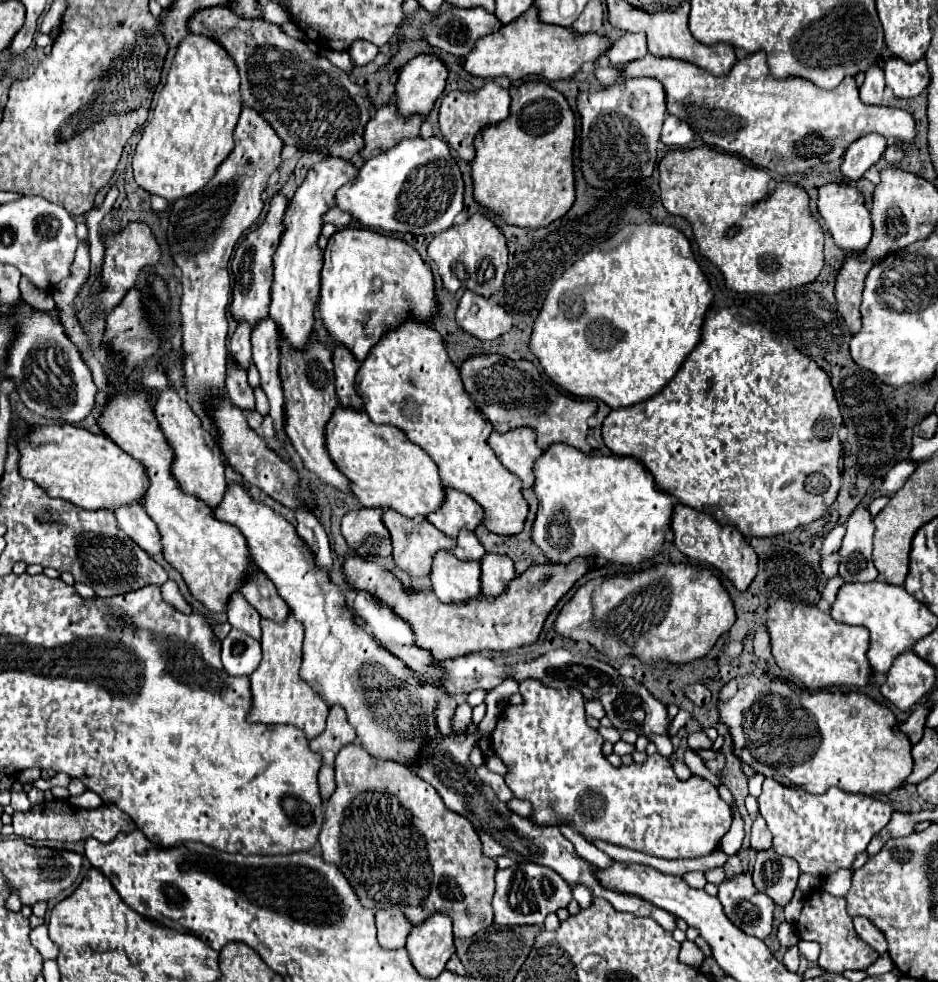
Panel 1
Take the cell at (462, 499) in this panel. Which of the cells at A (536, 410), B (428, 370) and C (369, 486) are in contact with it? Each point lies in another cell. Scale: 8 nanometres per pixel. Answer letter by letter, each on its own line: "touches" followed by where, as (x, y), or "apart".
A: apart
B: touches (471, 499)
C: touches (440, 503)

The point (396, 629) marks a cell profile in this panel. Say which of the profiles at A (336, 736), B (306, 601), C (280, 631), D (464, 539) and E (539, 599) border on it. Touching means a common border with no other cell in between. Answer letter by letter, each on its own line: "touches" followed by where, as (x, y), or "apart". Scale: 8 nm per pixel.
A: apart
B: touches (366, 631)
C: apart
D: apart
E: touches (389, 609)

